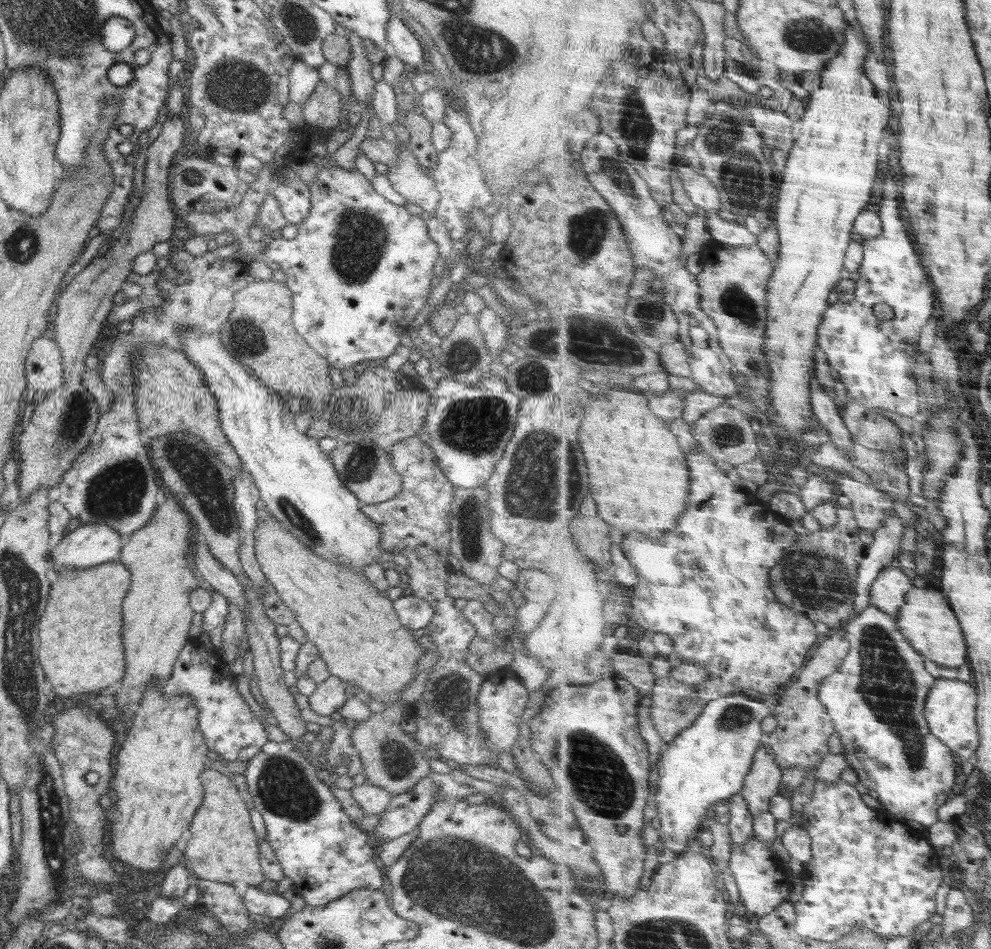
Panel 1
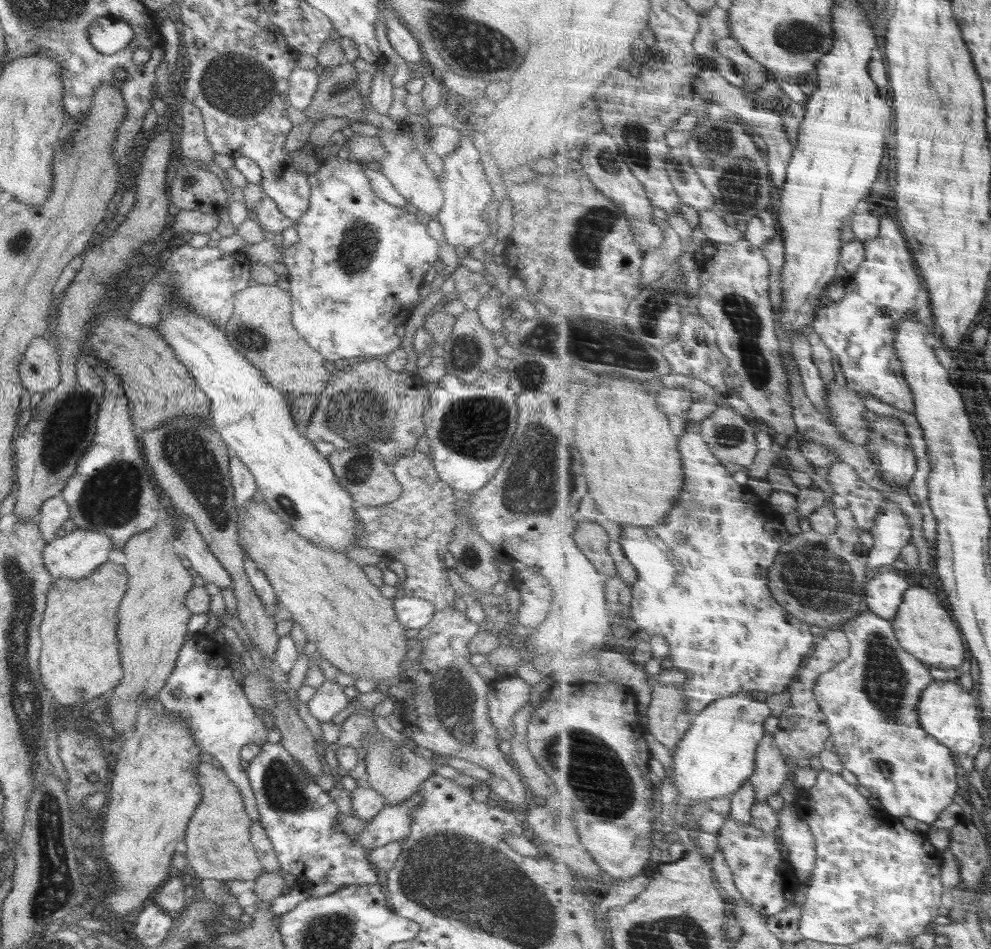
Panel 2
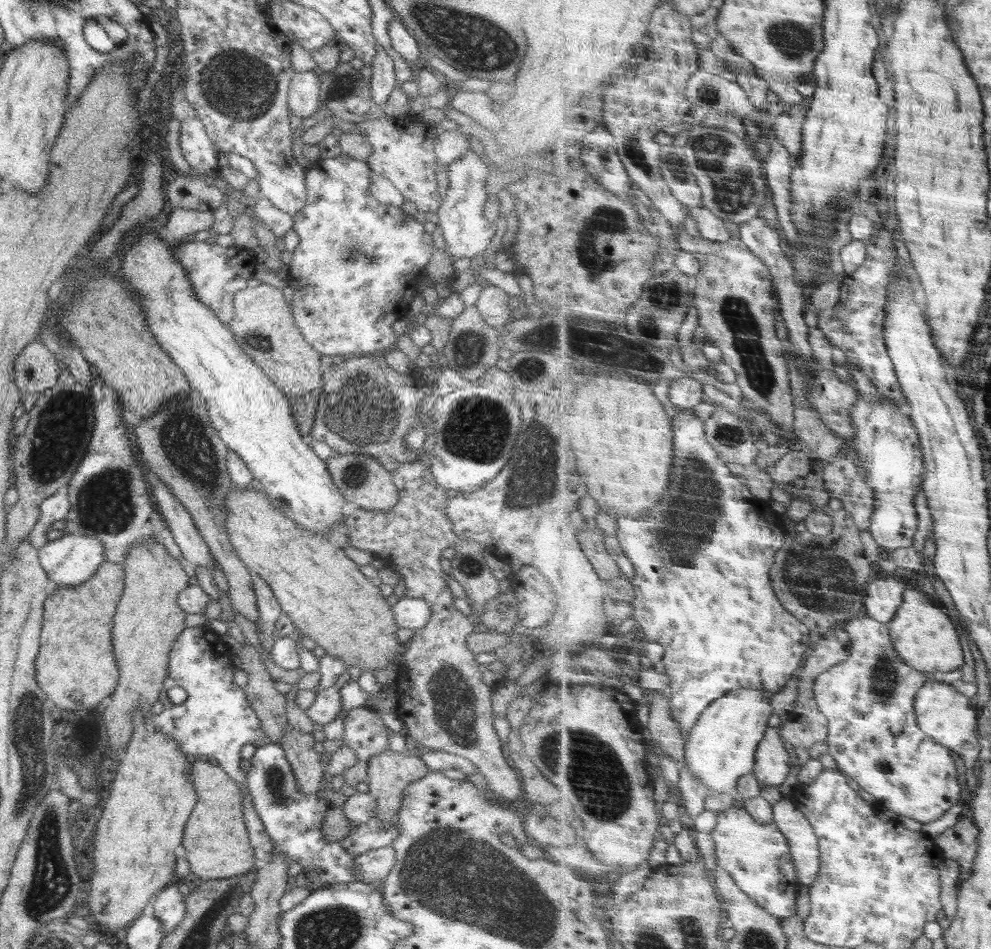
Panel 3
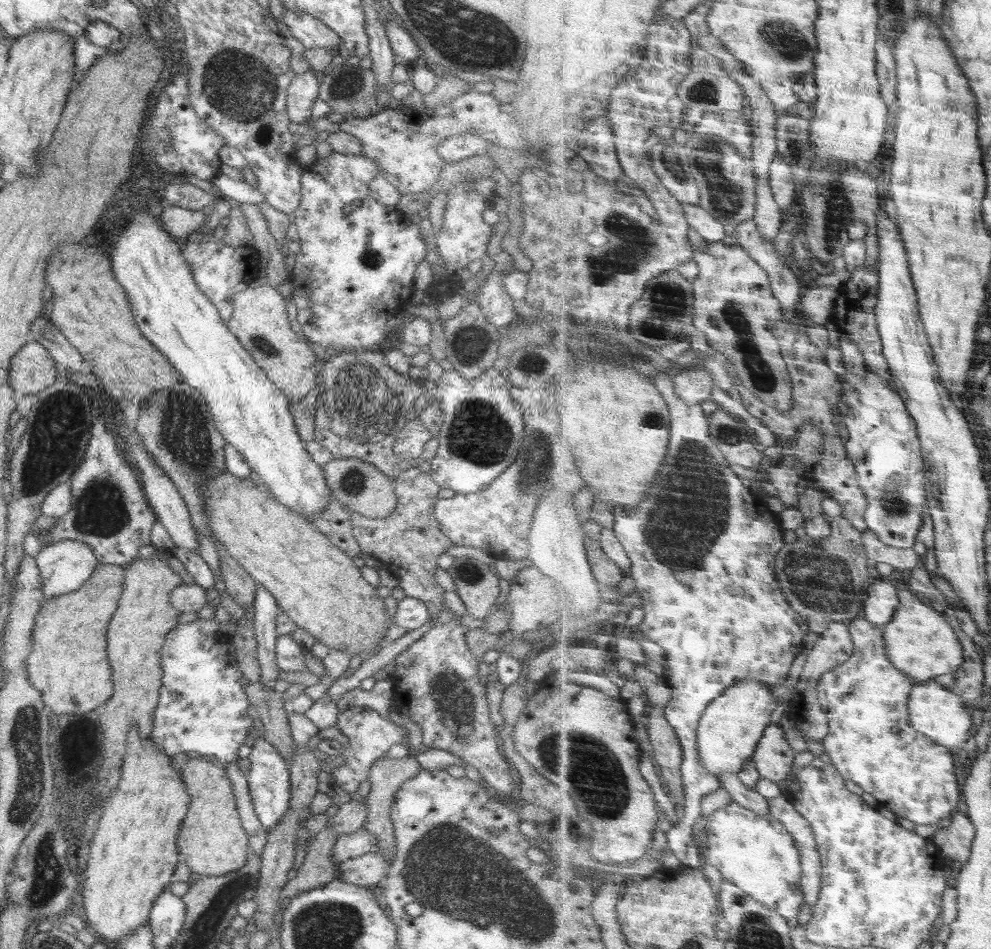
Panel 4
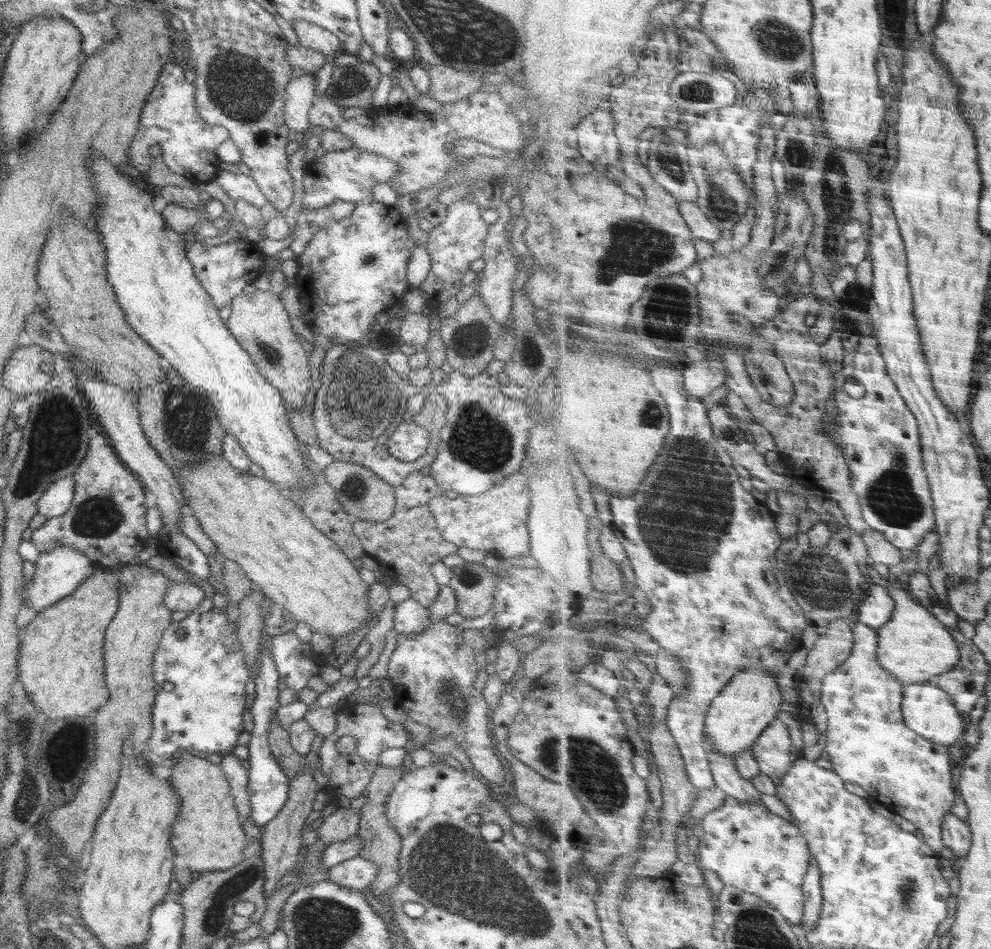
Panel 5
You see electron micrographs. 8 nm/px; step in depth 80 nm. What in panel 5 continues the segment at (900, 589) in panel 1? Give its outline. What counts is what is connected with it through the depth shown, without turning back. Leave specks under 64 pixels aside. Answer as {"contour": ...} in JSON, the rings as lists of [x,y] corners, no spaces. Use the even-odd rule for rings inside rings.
{"contour":[[[870,584],[868,589],[871,596],[861,604],[855,619],[874,629],[880,629],[892,621],[896,600],[882,586]]]}

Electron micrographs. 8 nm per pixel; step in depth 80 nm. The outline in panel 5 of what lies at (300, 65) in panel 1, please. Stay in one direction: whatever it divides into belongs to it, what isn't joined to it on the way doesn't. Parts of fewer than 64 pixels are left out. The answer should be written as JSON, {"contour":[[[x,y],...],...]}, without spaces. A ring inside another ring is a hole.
{"contour":[[[303,73],[303,76],[298,79],[292,79],[286,88],[286,98],[284,104],[284,119],[288,128],[296,133],[306,131],[311,125],[310,123],[310,108],[314,104],[316,98],[317,78],[315,74]]]}

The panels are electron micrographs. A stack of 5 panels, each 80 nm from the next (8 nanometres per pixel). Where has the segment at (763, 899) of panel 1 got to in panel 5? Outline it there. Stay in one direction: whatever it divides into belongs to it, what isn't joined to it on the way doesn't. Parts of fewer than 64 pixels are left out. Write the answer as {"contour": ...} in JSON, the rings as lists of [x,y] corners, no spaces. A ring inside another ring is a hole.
{"contour":[[[728,795],[722,808],[707,814],[701,821],[705,835],[698,850],[700,866],[713,870],[726,885],[761,896],[793,925],[802,923],[807,901],[805,878],[813,852],[801,828],[774,814],[762,801],[743,801],[732,795]]]}

